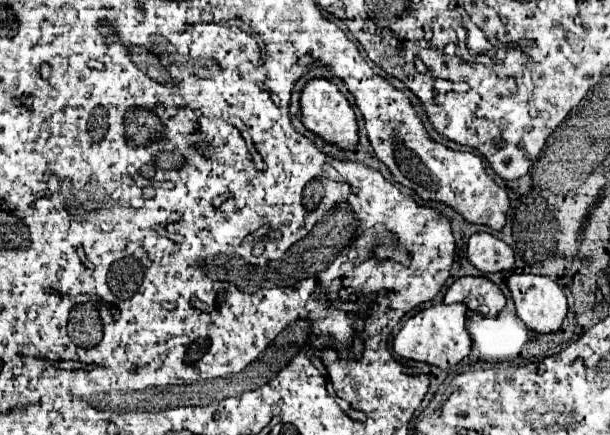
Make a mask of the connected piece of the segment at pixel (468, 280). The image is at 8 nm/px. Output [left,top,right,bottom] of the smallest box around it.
[444,276,506,316]

